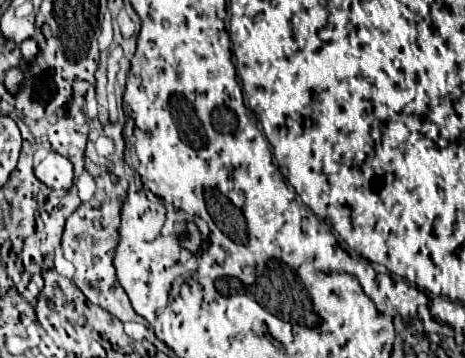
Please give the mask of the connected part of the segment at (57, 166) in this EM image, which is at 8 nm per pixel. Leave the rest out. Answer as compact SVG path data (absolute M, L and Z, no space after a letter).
M48 152L48 156L34 168L34 174L40 182L54 190L68 190L72 186L72 162L56 152Z

